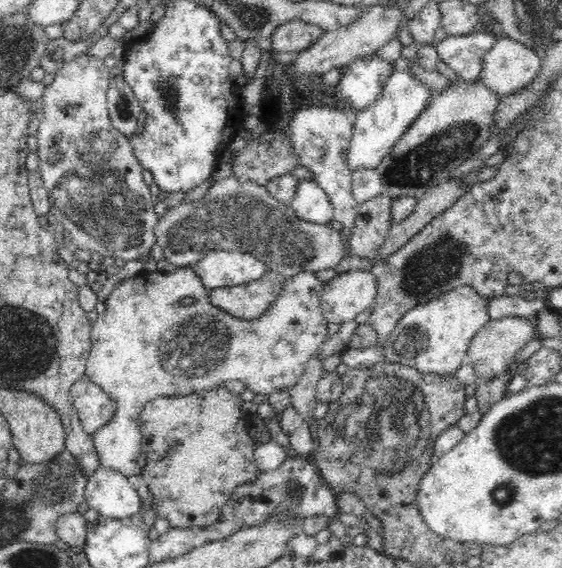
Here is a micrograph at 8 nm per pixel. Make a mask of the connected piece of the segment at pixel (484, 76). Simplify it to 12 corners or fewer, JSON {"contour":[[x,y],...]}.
{"contour":[[501,38],[484,55],[482,82],[498,96],[540,75],[542,55]]}

